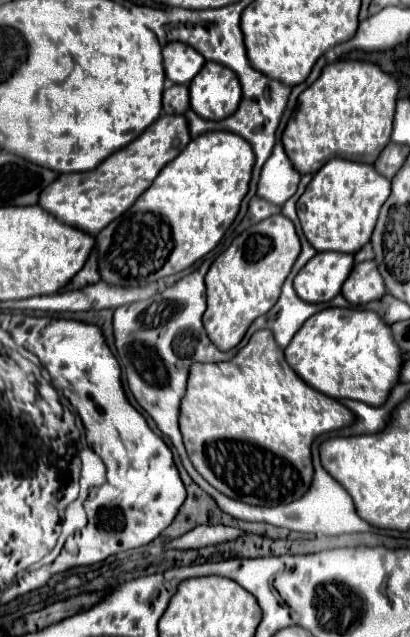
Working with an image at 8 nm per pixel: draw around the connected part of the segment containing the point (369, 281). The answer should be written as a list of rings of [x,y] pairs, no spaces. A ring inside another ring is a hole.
[[[361,262],[355,264],[349,278],[343,284],[341,294],[345,296],[347,302],[355,306],[363,306],[367,302],[373,302],[385,294],[383,278],[379,276],[375,262]]]

